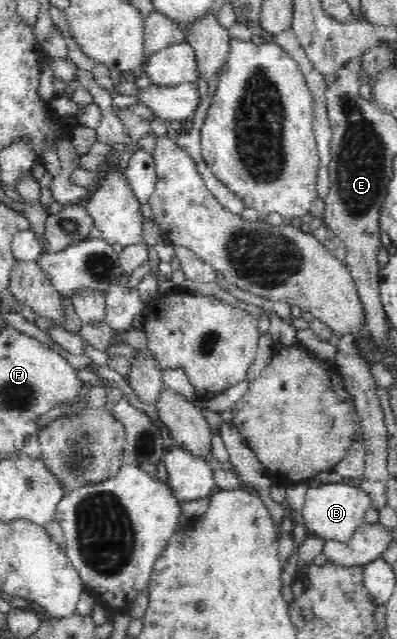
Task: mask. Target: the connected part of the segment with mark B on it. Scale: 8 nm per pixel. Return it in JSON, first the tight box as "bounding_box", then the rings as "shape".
{"bounding_box":[296,483,372,541],"shape":[[[325,483],[308,487],[305,505],[296,516],[313,535],[326,540],[347,541],[353,537],[355,529],[364,522],[365,513],[372,507],[372,500],[361,488],[344,483]]]}

